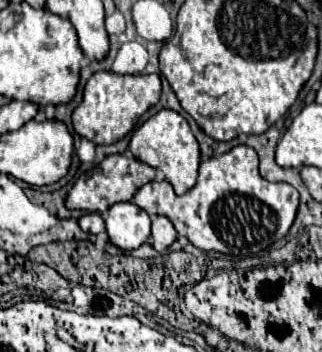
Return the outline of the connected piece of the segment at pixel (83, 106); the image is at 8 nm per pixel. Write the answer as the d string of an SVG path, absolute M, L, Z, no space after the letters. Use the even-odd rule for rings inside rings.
M112 71L94 73L86 87L82 103L72 113L74 131L96 145L110 145L126 137L138 123L138 119L158 103L160 99L160 77L150 75L118 75Z

